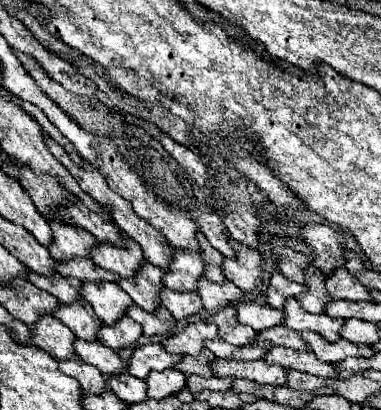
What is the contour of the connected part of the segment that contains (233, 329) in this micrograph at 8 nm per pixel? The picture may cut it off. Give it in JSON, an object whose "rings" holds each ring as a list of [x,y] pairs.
{"rings":[[[227,306],[227,308],[219,310],[213,318],[215,318],[215,324],[219,328],[219,336],[223,340],[227,340],[229,344],[247,346],[247,344],[255,342],[257,332],[253,328],[247,328],[245,324],[239,324],[239,320],[235,318],[235,308],[233,306]]]}

